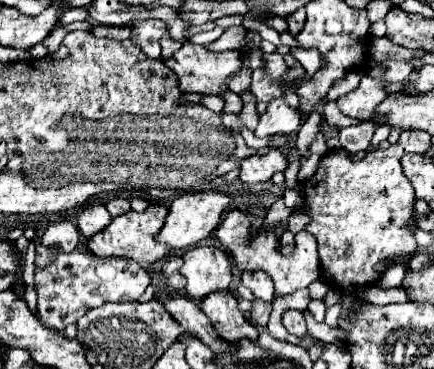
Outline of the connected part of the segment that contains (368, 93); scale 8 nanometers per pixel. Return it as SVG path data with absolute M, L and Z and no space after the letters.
M363 74L359 86L353 92L341 96L337 100L337 106L345 116L351 116L357 120L369 120L371 112L375 112L375 104L379 104L383 96L387 96L383 80Z

